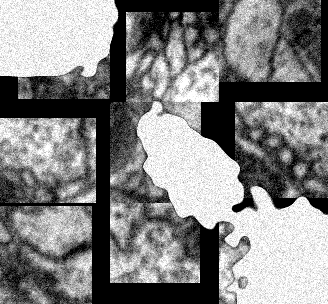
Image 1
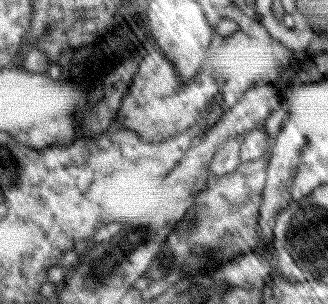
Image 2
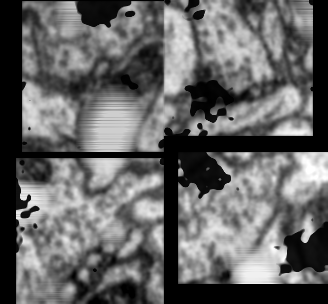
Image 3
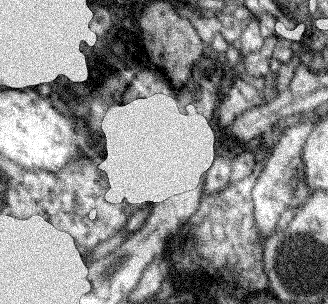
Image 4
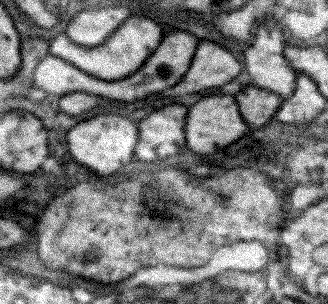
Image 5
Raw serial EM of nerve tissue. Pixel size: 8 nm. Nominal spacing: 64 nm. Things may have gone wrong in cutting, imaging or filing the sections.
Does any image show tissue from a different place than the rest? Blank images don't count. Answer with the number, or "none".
5

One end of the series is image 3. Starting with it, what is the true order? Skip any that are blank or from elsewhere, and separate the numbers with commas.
3, 1, 2, 4

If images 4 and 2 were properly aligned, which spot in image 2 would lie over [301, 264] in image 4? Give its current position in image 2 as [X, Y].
[317, 238]

